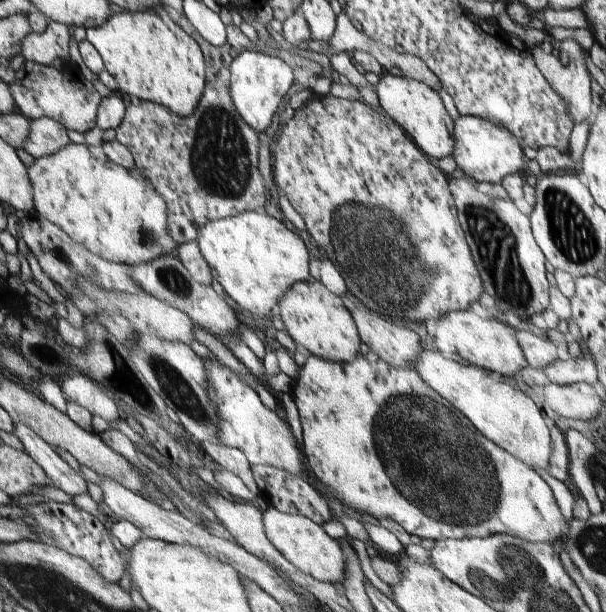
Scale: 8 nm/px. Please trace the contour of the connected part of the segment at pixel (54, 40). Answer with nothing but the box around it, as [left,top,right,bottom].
[18,21,68,67]

